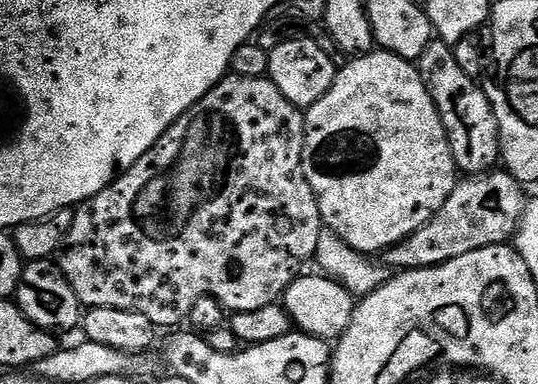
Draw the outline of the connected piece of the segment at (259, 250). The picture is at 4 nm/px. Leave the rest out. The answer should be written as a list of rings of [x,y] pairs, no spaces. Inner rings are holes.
[[[228,76],[218,82],[200,102],[193,104],[165,133],[129,167],[124,174],[113,179],[97,196],[80,202],[74,207],[73,224],[63,242],[63,249],[57,255],[57,261],[65,280],[77,292],[79,305],[84,308],[121,308],[129,312],[141,312],[157,328],[175,326],[187,322],[193,304],[202,298],[216,298],[223,309],[240,314],[257,312],[257,308],[274,306],[282,299],[283,293],[295,279],[304,273],[303,265],[314,259],[317,252],[317,240],[324,228],[323,217],[317,204],[317,196],[305,180],[303,171],[303,127],[305,114],[300,107],[289,104],[285,96],[273,84],[270,78],[236,78]]]

